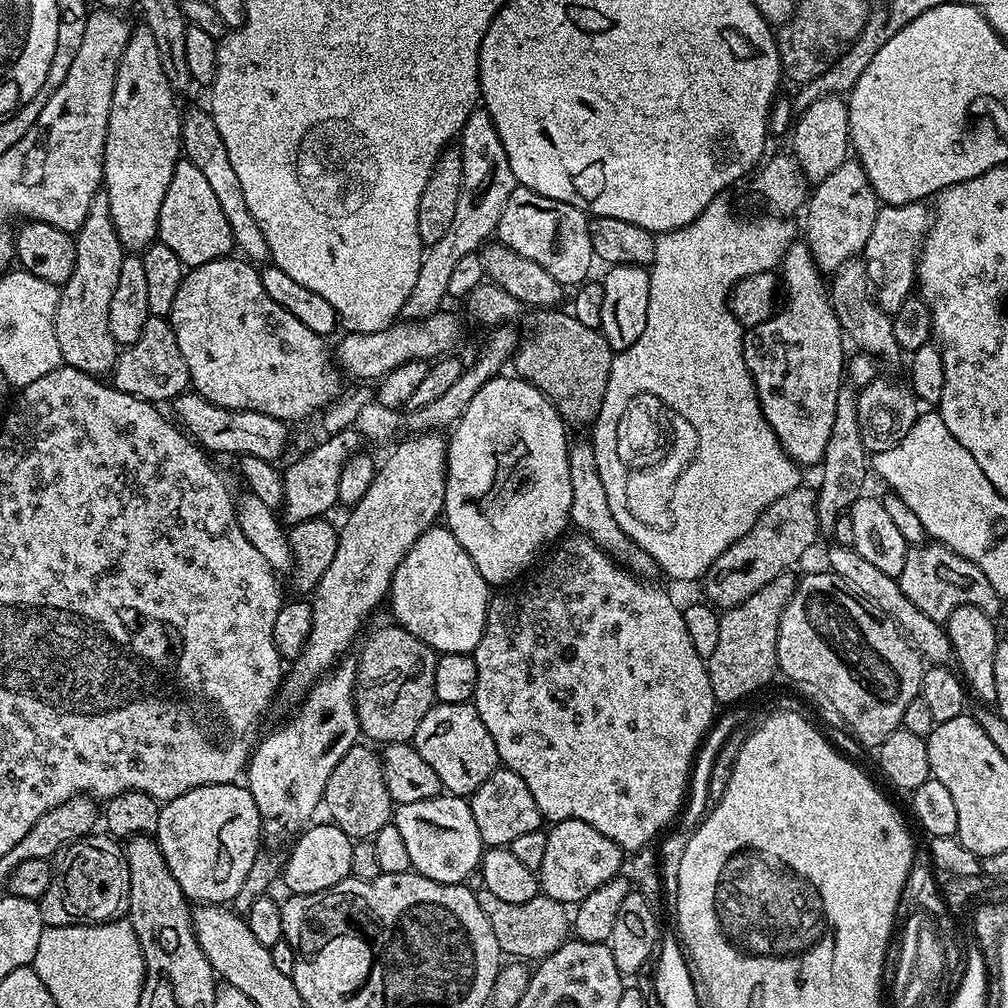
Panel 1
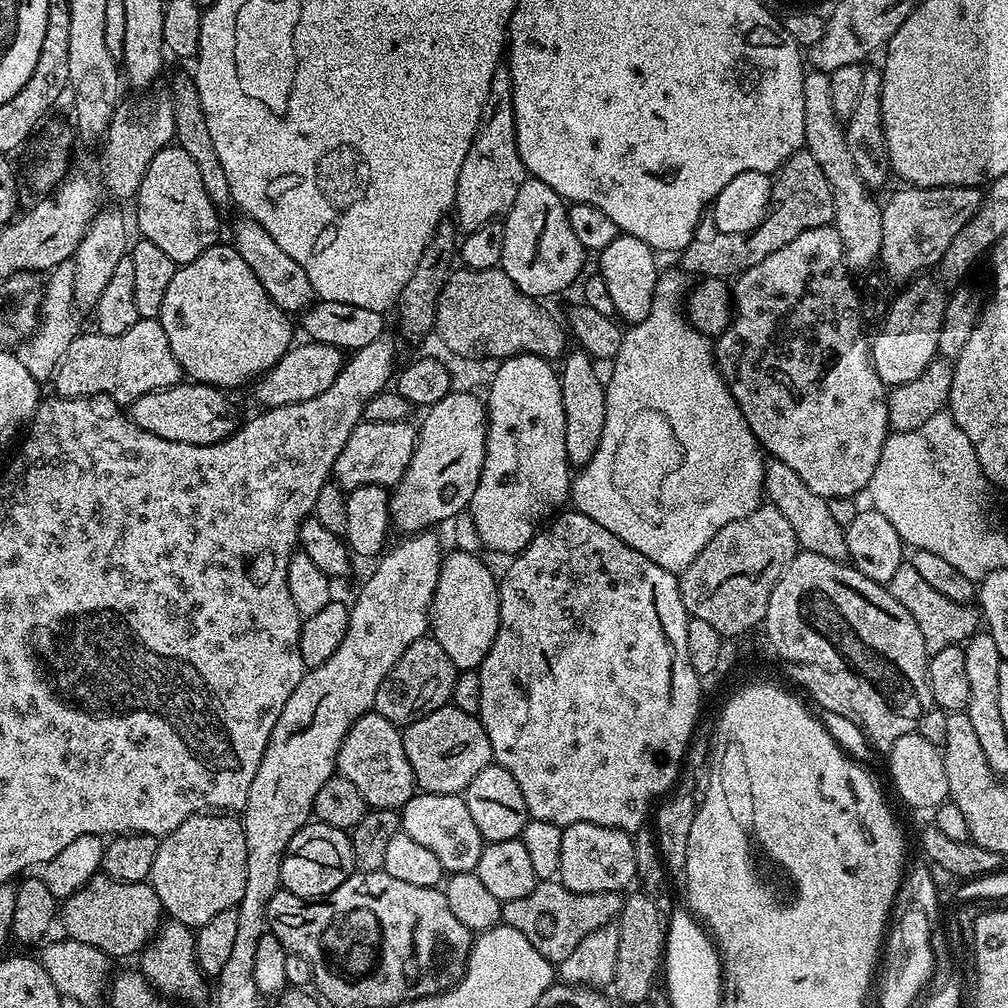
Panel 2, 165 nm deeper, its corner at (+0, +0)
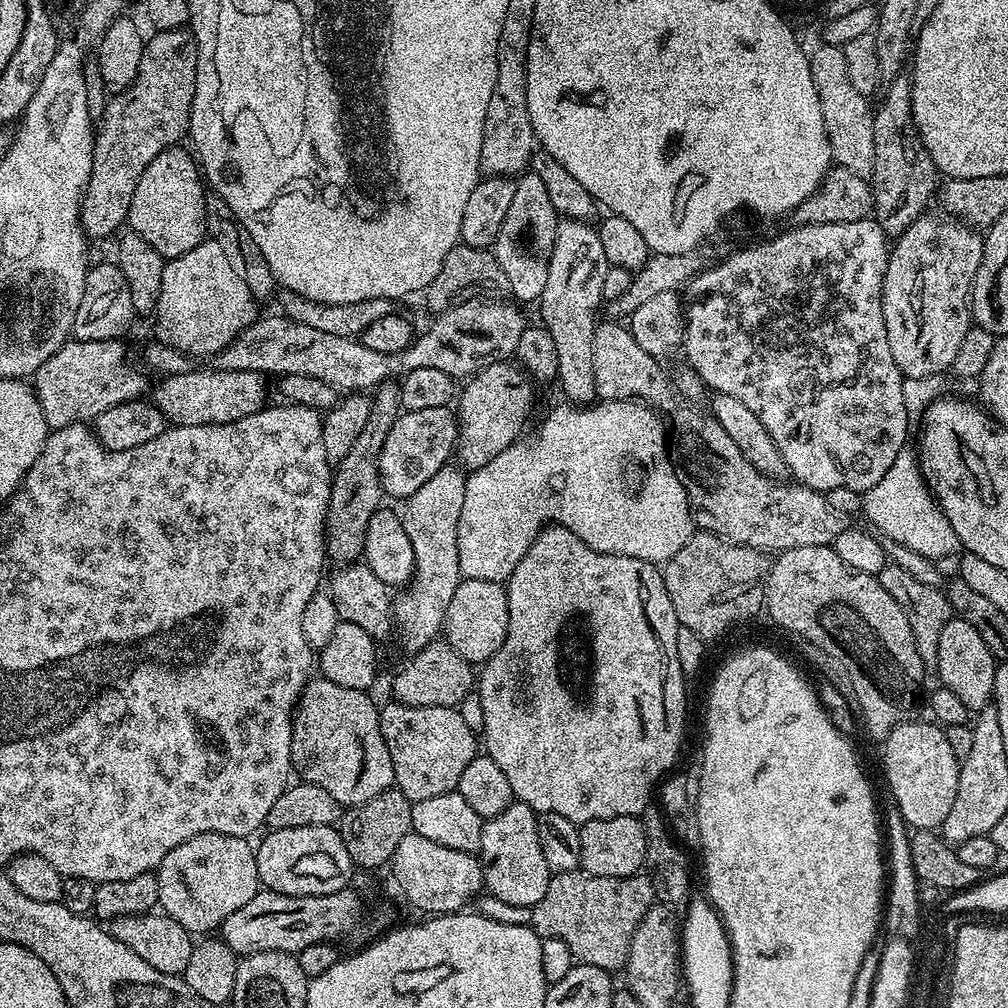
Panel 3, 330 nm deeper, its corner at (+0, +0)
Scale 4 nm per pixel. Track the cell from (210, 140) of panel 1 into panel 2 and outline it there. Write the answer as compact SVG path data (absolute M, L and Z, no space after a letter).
M241 215L239 219L232 224L232 237L230 237L232 247L238 250L238 254L242 254L246 266L254 270L254 278L262 282L262 290L270 294L272 301L283 312L303 313L304 309L309 308L314 302L312 283L310 278L306 278L306 270L302 270L302 266L298 266L298 262L294 262L294 258L290 258L290 254L286 254L286 250L282 250L282 246L278 246L274 238L270 238L269 232L257 220L246 215Z

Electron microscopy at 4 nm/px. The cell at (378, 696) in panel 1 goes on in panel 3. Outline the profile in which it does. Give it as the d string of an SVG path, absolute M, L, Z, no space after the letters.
M437 638L425 648L411 653L400 673L392 680L395 703L406 706L446 706L456 708L474 691L474 668L443 639Z

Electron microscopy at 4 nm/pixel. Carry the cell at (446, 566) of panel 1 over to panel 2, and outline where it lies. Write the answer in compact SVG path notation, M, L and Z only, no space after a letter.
M452 550L440 561L438 586L430 609L430 636L446 650L457 670L476 670L494 646L500 617L500 585L476 552Z

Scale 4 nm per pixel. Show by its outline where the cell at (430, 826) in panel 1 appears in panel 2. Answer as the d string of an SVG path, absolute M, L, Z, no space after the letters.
M420 792L406 802L400 812L402 831L410 834L414 842L426 846L442 862L445 873L475 872L478 858L484 852L486 841L478 834L478 826L474 826L474 818L470 818L470 810L466 806L463 795L443 796L433 792Z

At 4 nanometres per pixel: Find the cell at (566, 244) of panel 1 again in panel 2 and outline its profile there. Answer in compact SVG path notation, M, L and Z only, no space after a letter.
M525 178L518 186L514 206L503 217L504 237L499 267L522 290L533 298L545 298L564 292L576 279L581 279L586 250L574 235L568 217L568 204L546 182Z

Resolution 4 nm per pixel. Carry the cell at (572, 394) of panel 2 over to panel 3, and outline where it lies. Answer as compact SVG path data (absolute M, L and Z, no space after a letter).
M565 219L557 223L554 250L550 254L550 270L546 274L546 286L540 295L538 307L540 307L542 325L554 338L555 353L558 354L555 379L560 382L560 388L564 391L563 399L573 406L588 406L597 399L594 382L594 330L598 323L596 307L599 304L601 307L604 300L602 282L606 278L608 267L610 265L606 258L606 250L602 246L602 238L591 223Z

